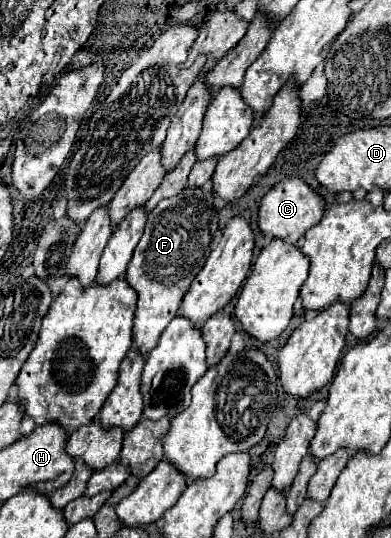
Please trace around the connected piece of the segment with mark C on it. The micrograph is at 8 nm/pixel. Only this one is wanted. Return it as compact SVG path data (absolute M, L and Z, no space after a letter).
M287 178L279 184L275 184L261 202L259 208L259 228L263 234L271 234L275 238L283 238L285 242L299 242L299 238L315 226L325 212L325 200L321 194L317 194L307 182L299 178Z

